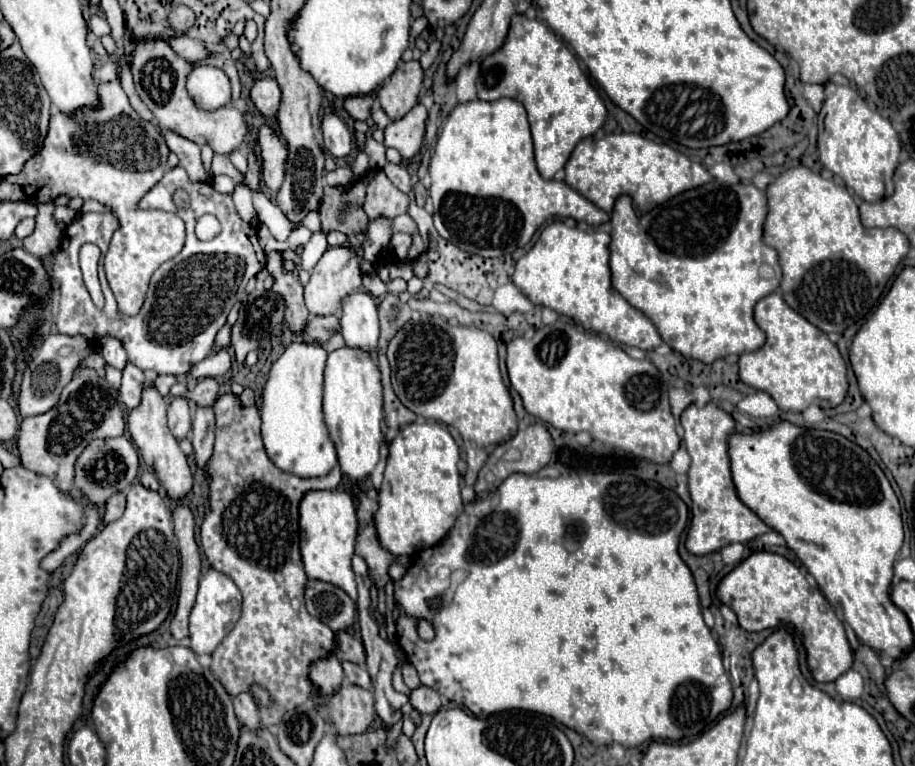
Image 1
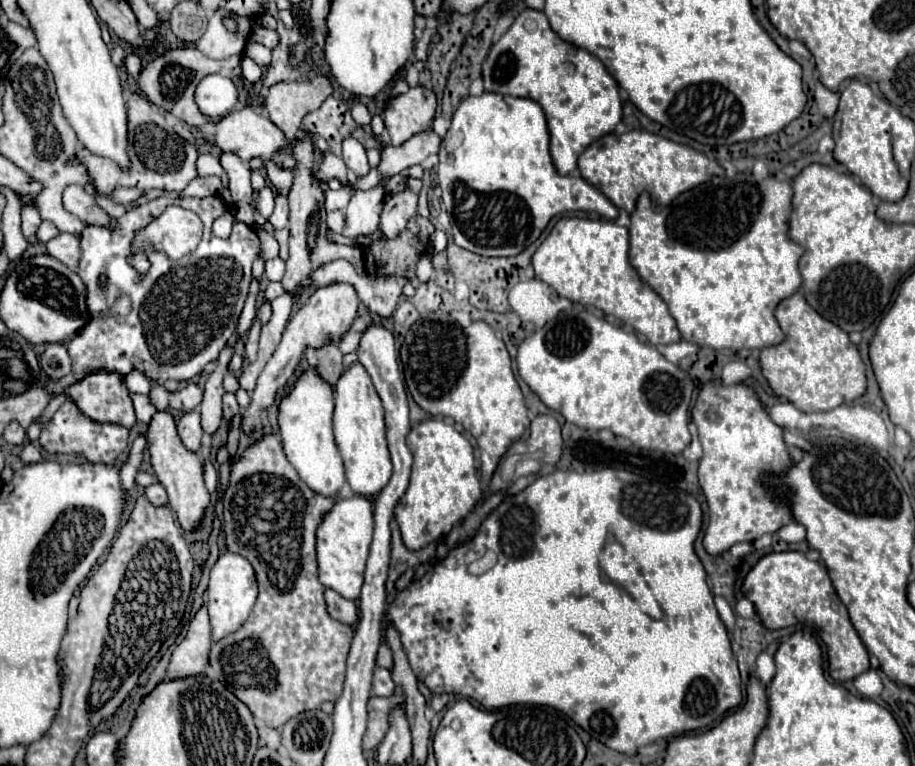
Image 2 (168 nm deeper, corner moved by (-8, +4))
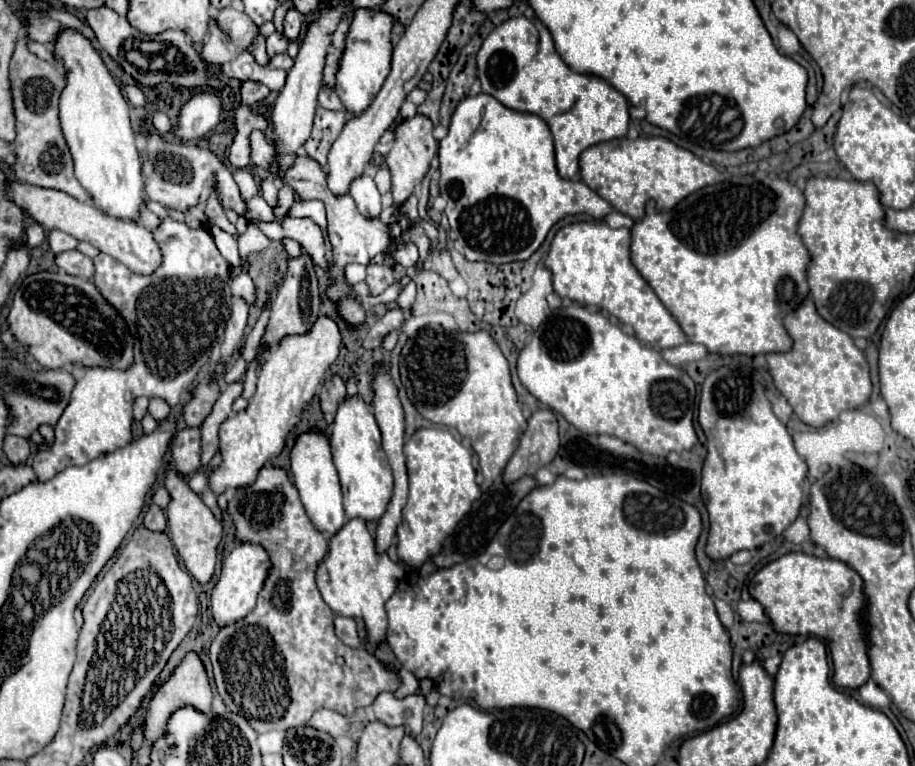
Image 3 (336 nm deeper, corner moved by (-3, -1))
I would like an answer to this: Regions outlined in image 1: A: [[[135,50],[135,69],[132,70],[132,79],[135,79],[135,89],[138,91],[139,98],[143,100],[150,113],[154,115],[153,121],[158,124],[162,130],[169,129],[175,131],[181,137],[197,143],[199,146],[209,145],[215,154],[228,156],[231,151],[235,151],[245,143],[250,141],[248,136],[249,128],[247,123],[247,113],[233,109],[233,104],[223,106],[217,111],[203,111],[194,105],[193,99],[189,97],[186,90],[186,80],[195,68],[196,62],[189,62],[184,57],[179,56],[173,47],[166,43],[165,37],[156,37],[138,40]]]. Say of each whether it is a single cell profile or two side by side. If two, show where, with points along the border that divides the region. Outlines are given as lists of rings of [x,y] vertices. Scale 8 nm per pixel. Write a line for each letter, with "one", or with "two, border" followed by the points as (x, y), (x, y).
A: one

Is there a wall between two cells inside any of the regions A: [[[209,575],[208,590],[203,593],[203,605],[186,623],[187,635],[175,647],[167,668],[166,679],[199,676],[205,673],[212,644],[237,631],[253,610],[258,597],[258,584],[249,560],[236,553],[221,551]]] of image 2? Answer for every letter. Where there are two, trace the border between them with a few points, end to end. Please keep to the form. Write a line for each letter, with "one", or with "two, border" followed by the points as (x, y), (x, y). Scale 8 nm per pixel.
A: two, border (207, 591), (205, 604), (211, 627), (210, 637), (213, 642)

